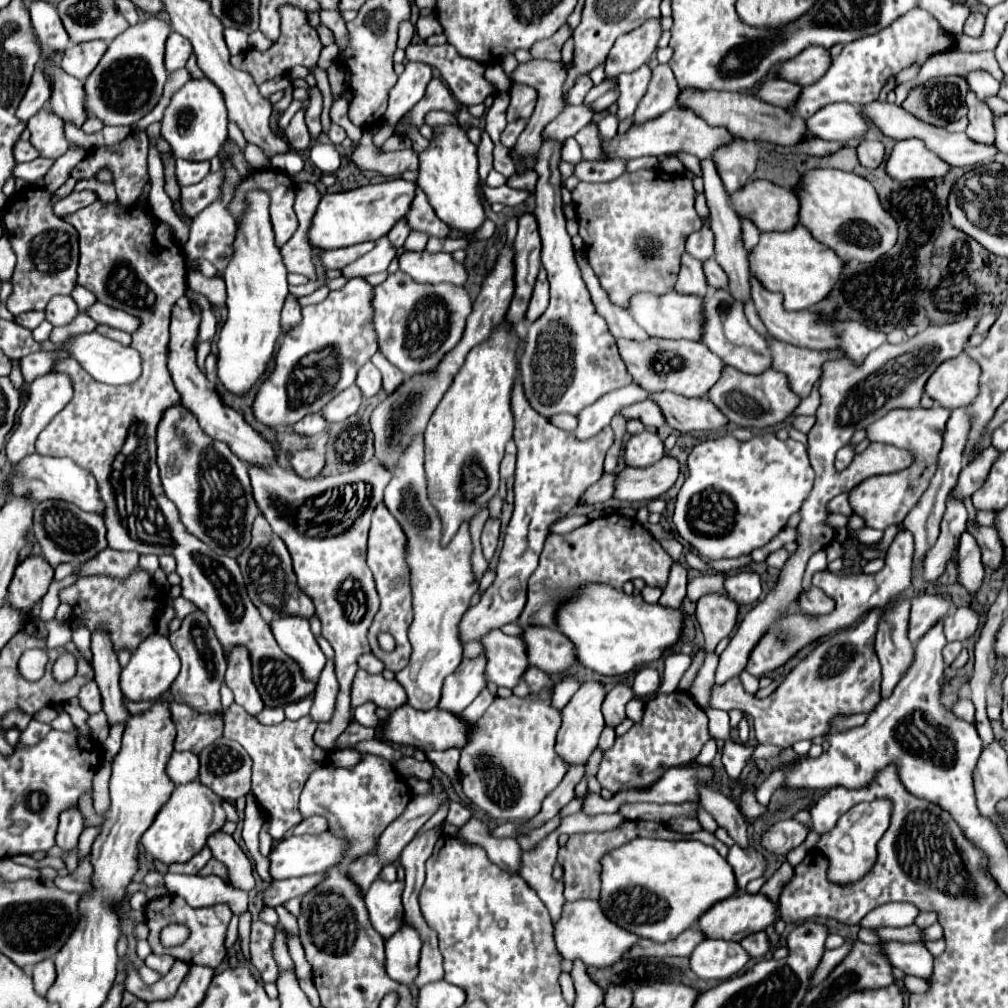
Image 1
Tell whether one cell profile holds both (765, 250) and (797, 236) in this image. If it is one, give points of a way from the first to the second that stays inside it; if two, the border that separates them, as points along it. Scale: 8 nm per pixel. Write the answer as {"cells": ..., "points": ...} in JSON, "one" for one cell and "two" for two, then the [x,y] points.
{"cells":"one","points":[[781,243]]}

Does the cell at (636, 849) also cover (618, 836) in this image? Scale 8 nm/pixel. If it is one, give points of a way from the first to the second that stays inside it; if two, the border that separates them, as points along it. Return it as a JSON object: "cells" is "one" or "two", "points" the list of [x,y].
{"cells":"two","points":[[598,901],[601,889],[601,858],[607,852],[623,846],[623,844],[635,838],[700,840],[703,844],[708,844],[716,850]]}

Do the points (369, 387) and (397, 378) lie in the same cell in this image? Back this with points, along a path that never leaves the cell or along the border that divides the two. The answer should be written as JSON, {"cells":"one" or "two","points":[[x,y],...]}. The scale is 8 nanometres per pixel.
{"cells":"two","points":[[371,361],[381,371],[382,389]]}

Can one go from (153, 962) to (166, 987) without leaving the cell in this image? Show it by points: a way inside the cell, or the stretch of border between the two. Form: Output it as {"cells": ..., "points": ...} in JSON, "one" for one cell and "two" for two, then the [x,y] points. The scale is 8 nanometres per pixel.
{"cells":"two","points":[[162,977],[165,977],[169,973],[169,970],[171,970],[173,964],[176,961]]}

